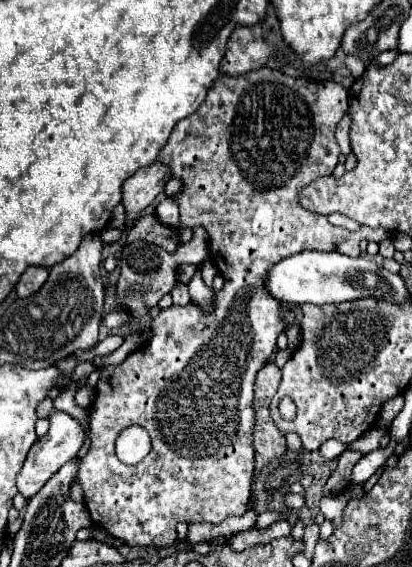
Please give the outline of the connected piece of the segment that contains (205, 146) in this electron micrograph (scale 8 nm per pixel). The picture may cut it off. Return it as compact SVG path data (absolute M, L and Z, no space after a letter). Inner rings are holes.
M256 69L238 77L220 77L218 81L214 81L212 91L208 91L208 97L204 101L204 105L200 105L200 109L196 113L192 113L192 117L186 117L184 121L178 121L176 127L172 129L172 135L168 139L168 143L162 147L160 155L156 161L160 161L162 165L168 165L170 173L174 179L182 181L182 189L180 193L174 197L174 203L180 209L180 227L196 227L202 225L208 231L208 239L210 239L210 257L212 263L218 267L220 275L224 277L224 287L220 291L214 293L214 309L210 313L204 313L200 309L200 305L192 305L188 303L186 307L176 307L172 305L166 311L160 311L160 315L152 321L152 337L150 341L140 347L138 351L134 351L132 355L128 355L120 365L106 365L102 367L98 385L96 385L96 395L94 401L90 405L90 439L92 445L88 449L88 453L84 455L82 463L80 463L80 471L78 471L78 483L82 487L84 493L84 503L90 511L92 517L92 525L98 529L104 529L108 535L118 537L122 541L126 541L128 545L172 545L176 541L176 523L178 521L186 521L186 523L196 523L196 521L206 521L206 523L222 523L226 517L230 515L242 515L246 511L246 501L250 497L250 481L252 481L252 469L254 469L254 455L252 455L252 429L254 429L254 409L252 409L252 387L254 387L254 379L256 373L266 365L268 357L276 351L276 339L278 335L288 327L296 323L296 313L294 309L282 309L282 303L276 301L268 289L266 289L266 279L268 279L268 271L280 261L286 259L290 255L302 253L302 251L338 251L342 255L348 257L360 257L360 249L358 243L362 239L372 239L376 243L388 239L388 233L384 233L384 229L360 229L360 231L348 231L342 227L332 225L326 216L312 213L308 209L304 209L300 205L300 191L312 183L318 177L332 174L338 163L340 155L340 147L336 145L334 139L334 131L338 121L344 117L346 109L348 109L348 89L342 87L340 83L334 81L308 81L304 77L288 77L280 71L274 69ZM130 425L140 425L150 433L152 439L152 451L138 463L138 465L124 465L114 451L114 443L118 439L118 435L130 427Z

